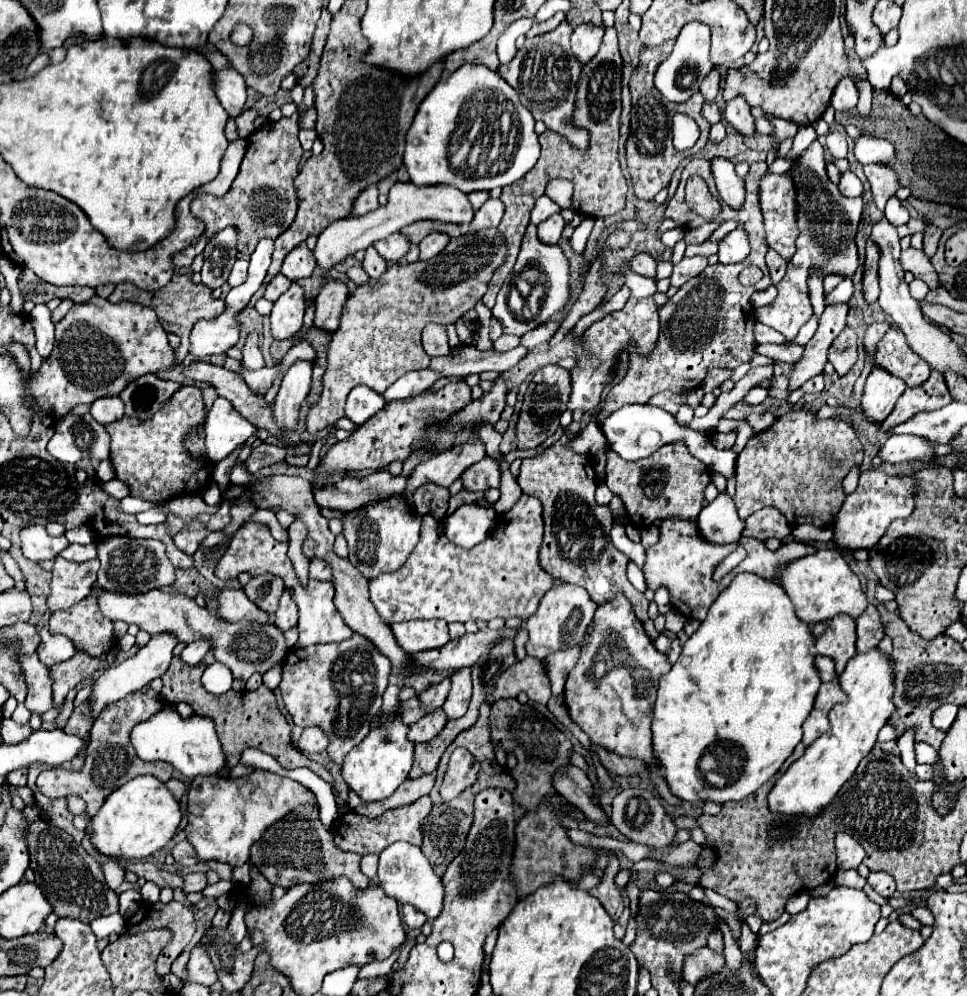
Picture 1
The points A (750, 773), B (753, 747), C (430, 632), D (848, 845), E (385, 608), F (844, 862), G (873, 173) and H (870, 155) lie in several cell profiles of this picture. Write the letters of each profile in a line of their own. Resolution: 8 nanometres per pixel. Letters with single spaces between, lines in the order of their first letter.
A B
C
D F
E
G
H

